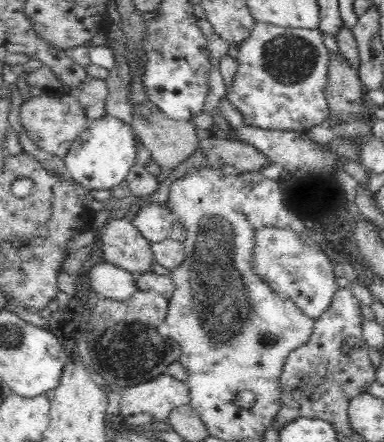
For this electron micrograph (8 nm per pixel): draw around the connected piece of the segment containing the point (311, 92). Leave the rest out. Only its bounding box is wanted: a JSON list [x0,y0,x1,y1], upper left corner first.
[227,23,331,133]

